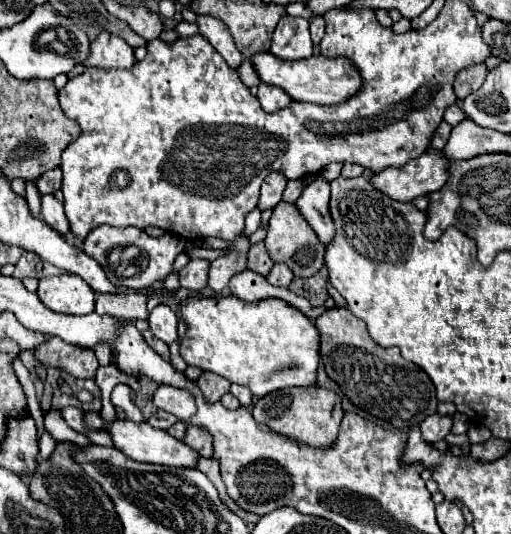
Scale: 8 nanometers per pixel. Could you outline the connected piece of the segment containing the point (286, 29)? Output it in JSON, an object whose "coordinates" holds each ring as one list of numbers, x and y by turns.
{"coordinates":[[283,17,273,33,271,53,279,59,307,59,313,55,309,21,303,17]]}

